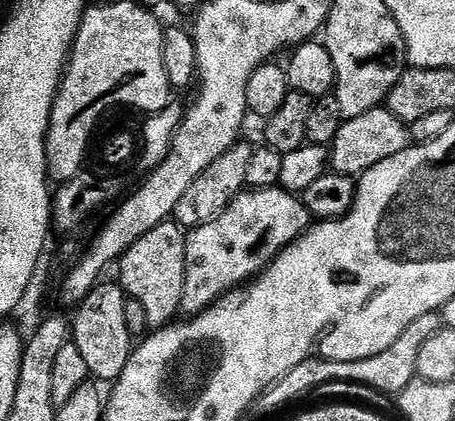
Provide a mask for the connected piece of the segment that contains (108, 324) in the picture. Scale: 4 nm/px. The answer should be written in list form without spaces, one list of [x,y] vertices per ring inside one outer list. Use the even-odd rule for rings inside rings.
[[[98,283],[75,309],[71,317],[71,341],[79,347],[87,362],[90,378],[116,383],[133,354],[135,339],[127,331],[127,294],[120,284]]]

